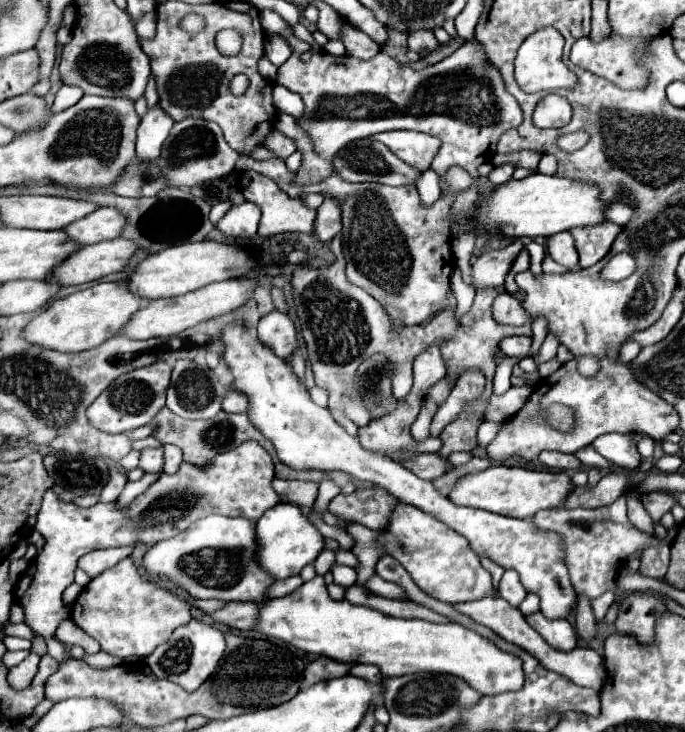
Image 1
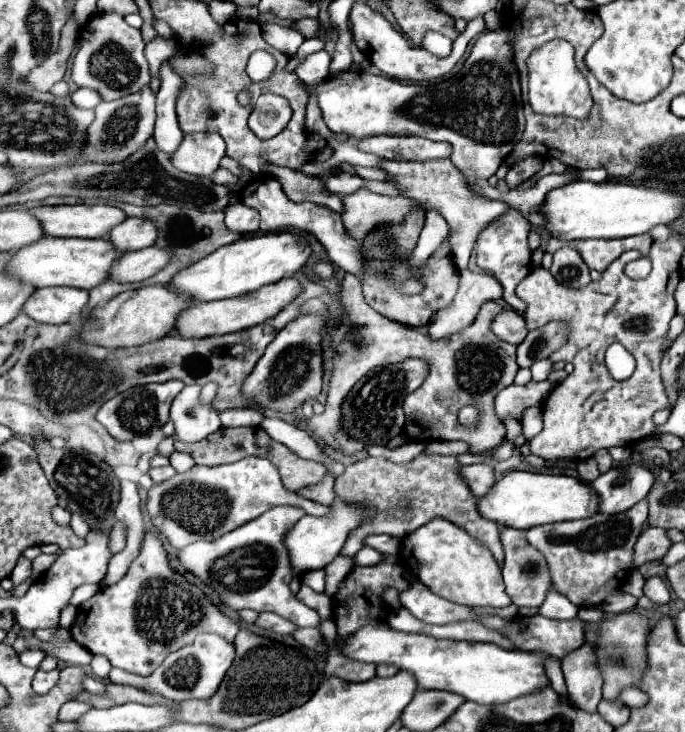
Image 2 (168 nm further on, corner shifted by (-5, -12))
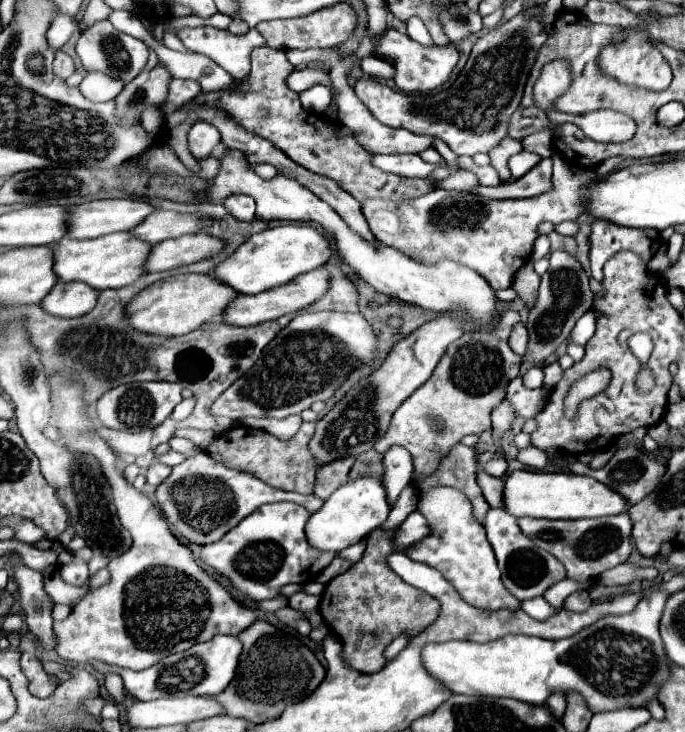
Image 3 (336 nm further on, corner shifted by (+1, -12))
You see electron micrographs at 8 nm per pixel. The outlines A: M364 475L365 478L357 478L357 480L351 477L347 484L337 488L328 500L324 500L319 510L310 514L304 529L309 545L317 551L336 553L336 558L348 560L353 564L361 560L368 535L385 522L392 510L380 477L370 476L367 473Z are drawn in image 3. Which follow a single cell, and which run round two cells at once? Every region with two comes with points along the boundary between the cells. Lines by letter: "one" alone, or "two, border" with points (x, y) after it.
A: two, border (367, 535), (365, 534), (336, 553)

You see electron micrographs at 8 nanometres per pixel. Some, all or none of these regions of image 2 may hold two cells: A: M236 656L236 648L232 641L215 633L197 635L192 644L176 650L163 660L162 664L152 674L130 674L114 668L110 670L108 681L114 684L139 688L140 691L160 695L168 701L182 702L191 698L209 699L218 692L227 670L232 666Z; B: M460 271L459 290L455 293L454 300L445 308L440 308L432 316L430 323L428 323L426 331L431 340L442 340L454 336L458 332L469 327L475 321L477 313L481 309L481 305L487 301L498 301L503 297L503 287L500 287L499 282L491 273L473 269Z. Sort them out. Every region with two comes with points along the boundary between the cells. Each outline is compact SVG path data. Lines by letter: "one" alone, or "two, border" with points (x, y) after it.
A: one
B: one

